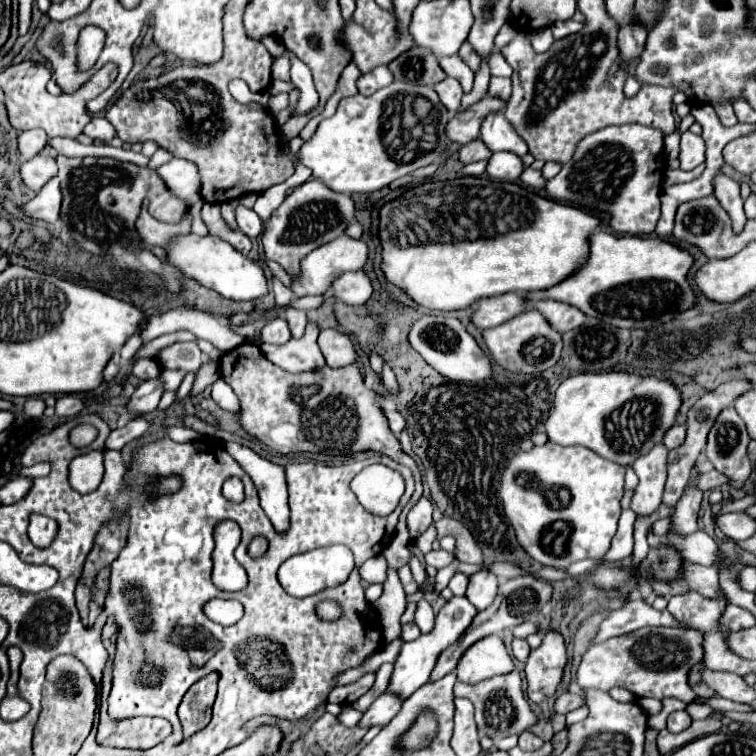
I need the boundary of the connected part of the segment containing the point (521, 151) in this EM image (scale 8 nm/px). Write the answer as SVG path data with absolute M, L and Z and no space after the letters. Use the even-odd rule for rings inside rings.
M503 111L487 115L481 127L481 141L493 151L511 151L519 157L527 153L525 141L513 131L511 123L503 117Z

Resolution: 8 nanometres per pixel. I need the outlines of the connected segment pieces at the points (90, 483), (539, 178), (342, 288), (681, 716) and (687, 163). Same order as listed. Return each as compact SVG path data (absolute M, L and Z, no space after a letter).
M103 451L79 454L69 465L69 483L81 494L94 491L103 479Z
M525 169L520 176L521 181L523 181L523 185L525 187L531 187L531 189L537 189L537 191L541 191L543 187L545 187L545 179L543 179L543 175L541 175L541 171L531 169Z
M349 271L331 285L333 295L347 305L363 305L373 295L373 283L365 271Z
M675 711L675 713L671 713L669 719L667 719L667 729L669 729L671 733L681 733L681 731L685 731L691 723L693 723L693 719L689 717L687 711Z
M691 131L681 133L681 169L689 171L697 165L701 165L705 161L705 141L697 135L693 135Z

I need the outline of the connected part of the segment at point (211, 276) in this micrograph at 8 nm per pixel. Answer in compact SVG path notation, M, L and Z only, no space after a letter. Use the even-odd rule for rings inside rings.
M189 233L185 237L177 237L171 241L171 245L167 247L167 257L169 257L169 263L179 267L187 277L221 293L227 299L251 301L269 293L269 281L263 273L263 267L257 261L251 261L247 255L237 253L237 249L233 249L223 239L217 239L211 235L197 237Z

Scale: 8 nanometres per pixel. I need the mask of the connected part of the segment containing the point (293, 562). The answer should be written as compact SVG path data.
M329 545L329 547L319 547L319 549L313 549L313 551L289 557L279 567L279 583L293 597L307 597L307 595L313 595L313 593L317 593L325 587L341 585L353 569L355 569L353 553L345 545L333 545L333 547Z

